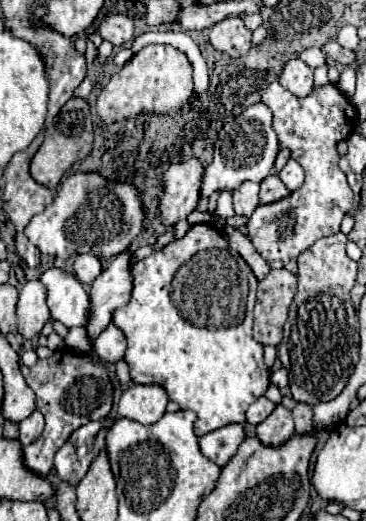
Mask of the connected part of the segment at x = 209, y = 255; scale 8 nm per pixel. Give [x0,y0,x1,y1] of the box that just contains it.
[113,223,269,437]

